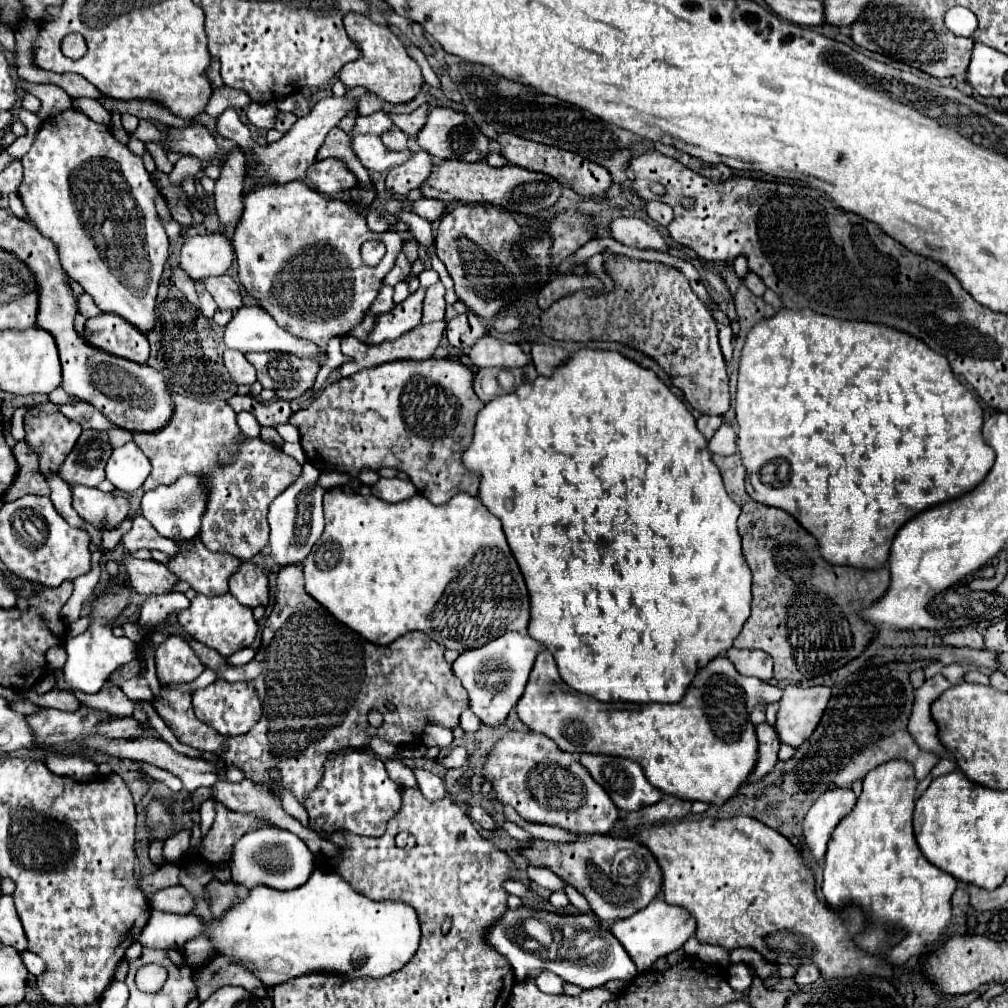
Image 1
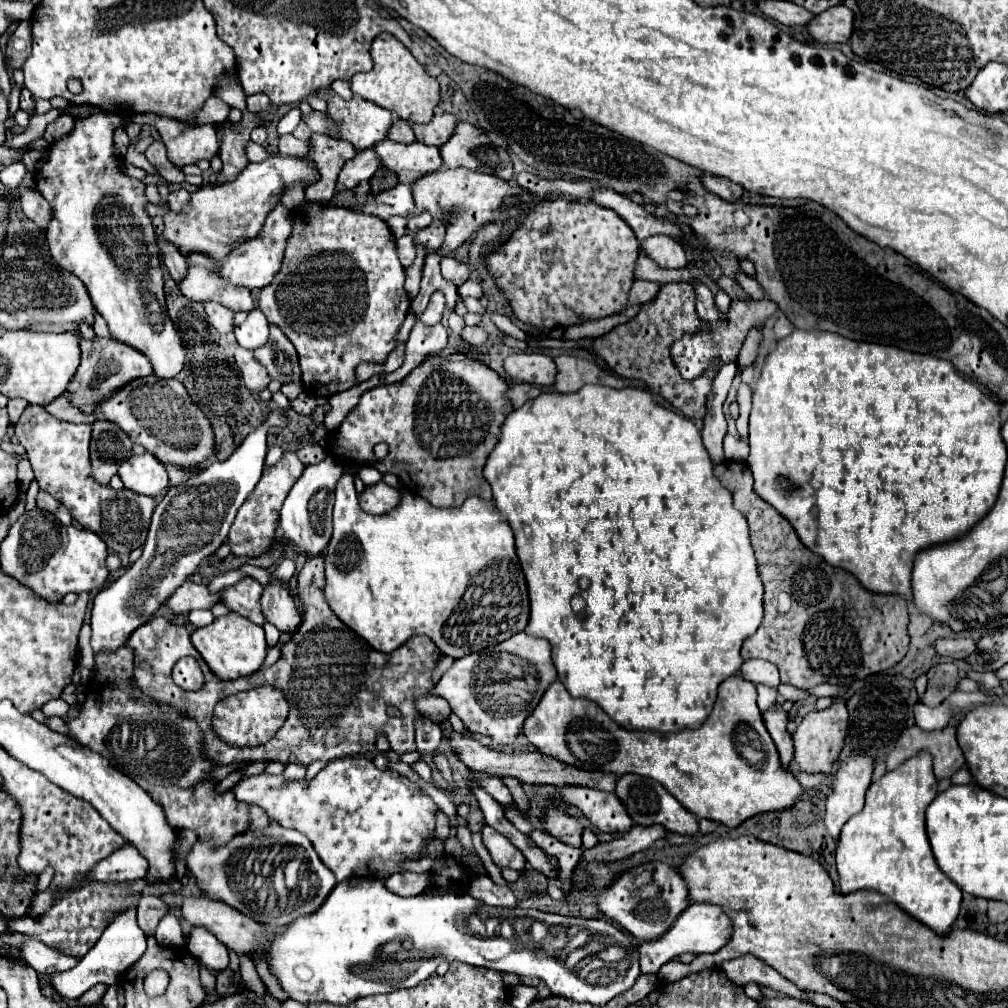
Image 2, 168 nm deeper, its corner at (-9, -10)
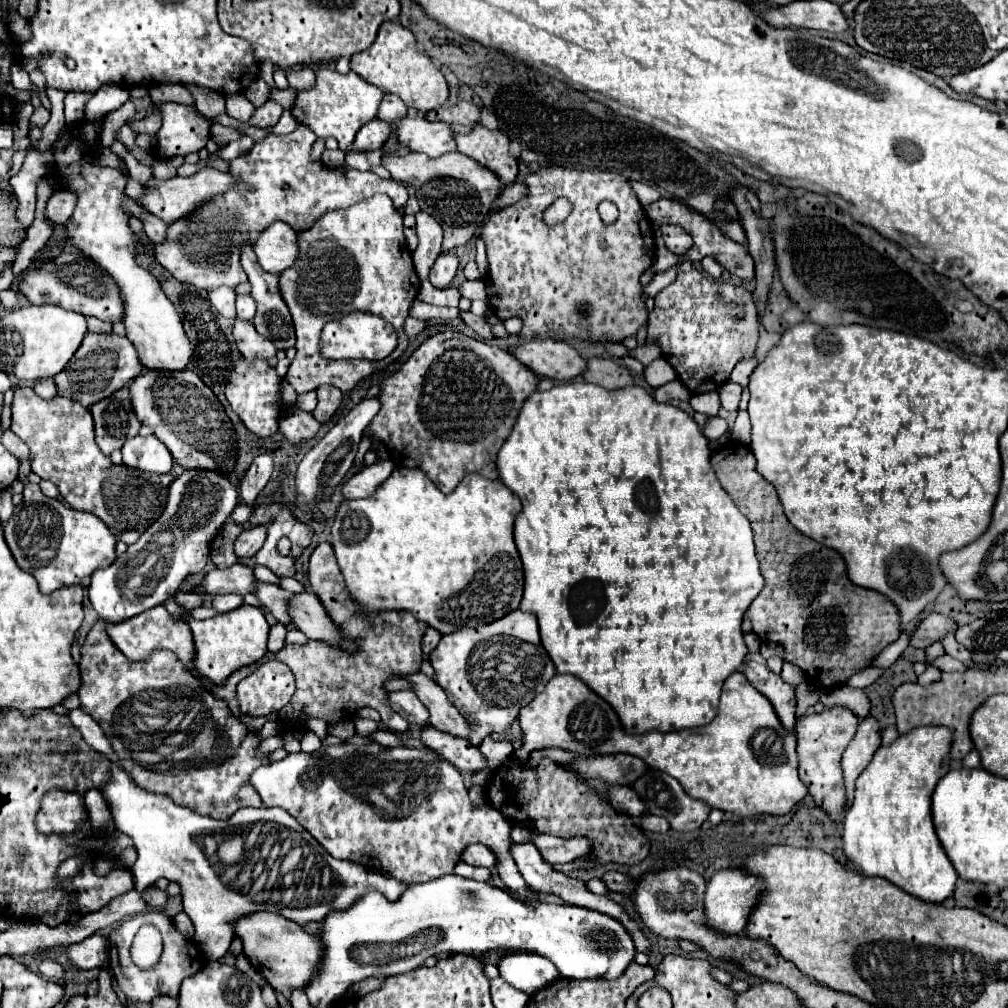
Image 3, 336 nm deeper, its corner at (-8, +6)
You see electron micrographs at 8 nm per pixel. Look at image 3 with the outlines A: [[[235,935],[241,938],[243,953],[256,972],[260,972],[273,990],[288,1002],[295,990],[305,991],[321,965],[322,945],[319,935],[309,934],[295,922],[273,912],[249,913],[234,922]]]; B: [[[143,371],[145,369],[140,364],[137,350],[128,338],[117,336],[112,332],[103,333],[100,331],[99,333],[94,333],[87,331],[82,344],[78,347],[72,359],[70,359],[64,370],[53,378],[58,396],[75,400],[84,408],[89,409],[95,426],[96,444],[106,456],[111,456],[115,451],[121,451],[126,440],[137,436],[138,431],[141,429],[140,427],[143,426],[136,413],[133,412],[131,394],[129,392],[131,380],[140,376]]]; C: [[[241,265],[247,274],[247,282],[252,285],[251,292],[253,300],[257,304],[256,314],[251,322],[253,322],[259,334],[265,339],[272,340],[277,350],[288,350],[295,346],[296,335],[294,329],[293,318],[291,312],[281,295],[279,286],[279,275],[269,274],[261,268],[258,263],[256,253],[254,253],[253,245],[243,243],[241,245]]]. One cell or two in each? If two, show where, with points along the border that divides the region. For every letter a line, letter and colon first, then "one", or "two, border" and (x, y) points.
A: one
B: two, border (128, 385), (126, 384), (110, 395), (99, 399), (88, 408)
C: one

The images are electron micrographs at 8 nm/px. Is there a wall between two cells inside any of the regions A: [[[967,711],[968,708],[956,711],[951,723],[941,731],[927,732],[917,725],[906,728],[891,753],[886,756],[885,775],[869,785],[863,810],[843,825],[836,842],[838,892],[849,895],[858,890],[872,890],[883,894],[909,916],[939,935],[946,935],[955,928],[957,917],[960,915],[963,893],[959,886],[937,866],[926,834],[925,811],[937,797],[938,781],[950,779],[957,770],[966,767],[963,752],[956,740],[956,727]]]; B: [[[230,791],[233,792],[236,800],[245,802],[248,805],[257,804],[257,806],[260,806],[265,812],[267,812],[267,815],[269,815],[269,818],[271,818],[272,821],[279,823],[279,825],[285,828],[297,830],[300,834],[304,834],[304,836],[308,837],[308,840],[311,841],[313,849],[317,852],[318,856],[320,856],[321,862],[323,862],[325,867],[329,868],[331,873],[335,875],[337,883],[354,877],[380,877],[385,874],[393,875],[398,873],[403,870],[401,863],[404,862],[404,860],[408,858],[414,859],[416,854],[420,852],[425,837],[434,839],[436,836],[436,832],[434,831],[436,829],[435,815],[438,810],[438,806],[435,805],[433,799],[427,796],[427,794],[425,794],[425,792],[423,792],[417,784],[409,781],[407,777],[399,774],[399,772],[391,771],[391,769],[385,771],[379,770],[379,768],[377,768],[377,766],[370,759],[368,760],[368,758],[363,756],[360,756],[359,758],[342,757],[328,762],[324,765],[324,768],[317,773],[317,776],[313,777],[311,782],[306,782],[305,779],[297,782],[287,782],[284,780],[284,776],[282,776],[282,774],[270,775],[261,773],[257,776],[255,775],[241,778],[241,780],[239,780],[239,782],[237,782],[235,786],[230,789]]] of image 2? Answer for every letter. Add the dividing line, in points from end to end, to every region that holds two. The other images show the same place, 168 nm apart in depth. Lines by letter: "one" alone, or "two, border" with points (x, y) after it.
A: two, border (886, 771), (894, 769), (909, 757), (925, 750), (931, 757), (932, 772), (938, 780)
B: one

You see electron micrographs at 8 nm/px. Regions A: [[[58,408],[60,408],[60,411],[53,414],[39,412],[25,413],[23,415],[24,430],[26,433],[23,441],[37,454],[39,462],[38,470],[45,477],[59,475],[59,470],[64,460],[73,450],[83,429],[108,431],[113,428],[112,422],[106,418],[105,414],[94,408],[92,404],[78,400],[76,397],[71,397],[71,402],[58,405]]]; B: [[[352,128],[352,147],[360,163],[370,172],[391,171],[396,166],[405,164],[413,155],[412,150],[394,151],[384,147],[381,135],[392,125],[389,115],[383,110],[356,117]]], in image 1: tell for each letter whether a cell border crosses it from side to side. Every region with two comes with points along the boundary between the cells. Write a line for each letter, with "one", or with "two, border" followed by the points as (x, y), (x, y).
A: two, border (59, 412), (73, 419), (82, 429)
B: two, border (380, 136), (374, 133), (359, 133), (353, 137)

